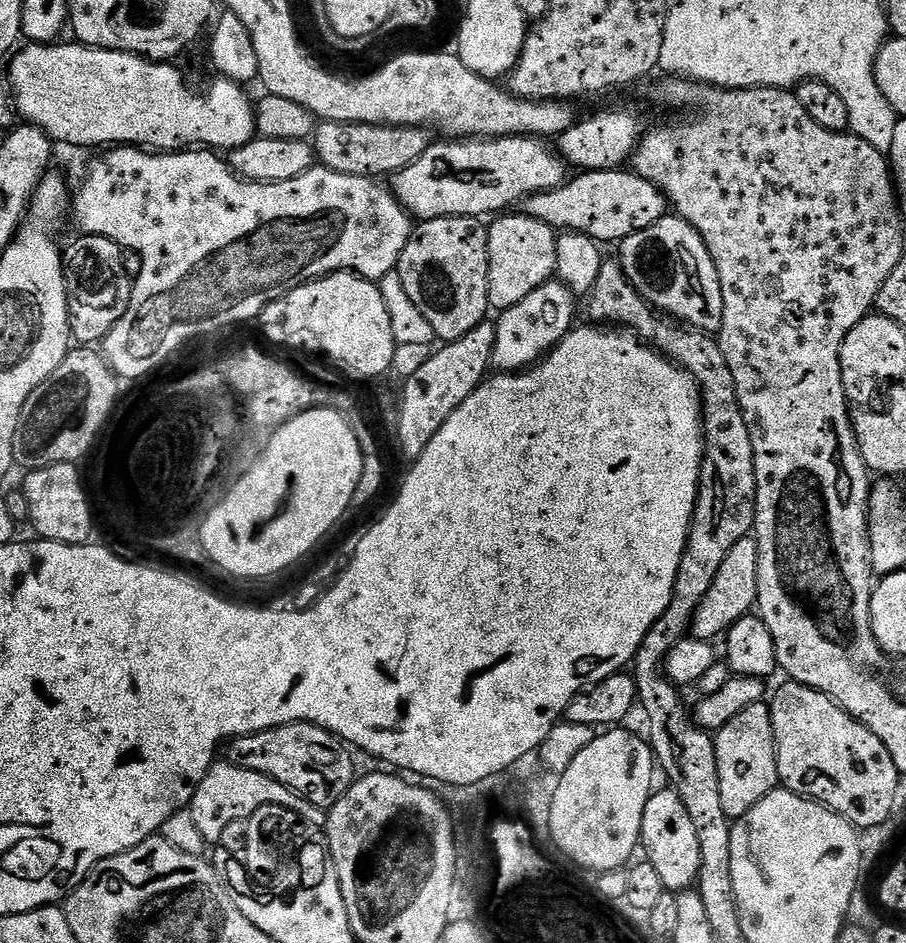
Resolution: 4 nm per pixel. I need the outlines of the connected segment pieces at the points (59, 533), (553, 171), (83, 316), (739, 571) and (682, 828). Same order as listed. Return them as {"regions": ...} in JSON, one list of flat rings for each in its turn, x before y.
{"regions":[[[51,464,45,468,33,468,22,484,26,502,30,502,30,524,36,527,35,535,42,540,53,540,63,544,87,544,93,539,94,523,84,508,84,496,80,496,78,477,72,468]],[[497,136,495,138,444,138,439,141,429,143,427,150,422,154,422,158,418,158,418,162,410,162,410,166,406,166,402,170,393,172,390,177,390,187,393,194,396,195,396,201,401,204,405,210,408,211,409,216,415,218,417,221,423,222,426,220,433,220,434,218,450,218,451,216,475,216,477,218,492,218,497,214,507,213,512,208,519,205,521,202,528,199,528,197,545,192,551,188,556,188,559,184,563,184,566,177,569,175,570,169,564,163,559,151,547,148,543,139,535,136]],[[87,234,77,235,77,240,69,248,63,249,64,277,68,287,68,317,70,318,70,330,72,338,78,342,94,344,102,342,118,326,118,322,126,314,130,306,133,277,126,274,124,265,125,249,115,244,110,238,105,236,89,236]],[[746,535,734,542,730,554,726,554,726,562,718,566,718,575,714,578,710,590,706,590,706,598,702,598,696,607,692,619,690,636,693,640,716,642,729,632,742,617,749,615,756,608,758,598,758,545,751,535]],[[675,790,668,792,653,791,646,802,646,810,642,810,642,830,640,844,645,852,647,863,658,870,658,878,662,878,665,889,677,894,691,889,699,881,702,853,698,847,698,830,694,830,694,822,690,822,690,814,686,814,686,806]]]}

